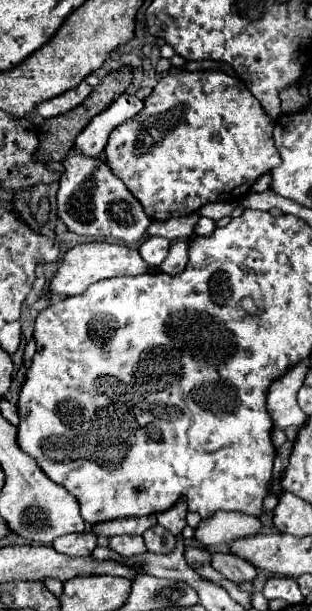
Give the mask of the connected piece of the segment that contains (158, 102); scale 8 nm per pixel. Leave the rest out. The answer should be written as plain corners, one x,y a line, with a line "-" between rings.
179,71
165,75
145,99
143,111
111,131
103,153
113,173
139,199
153,221
191,215
213,201
237,203
263,173
281,165
281,157
273,145
271,117
267,117
243,81
221,71

